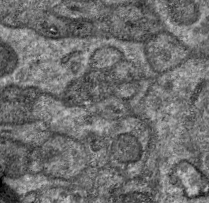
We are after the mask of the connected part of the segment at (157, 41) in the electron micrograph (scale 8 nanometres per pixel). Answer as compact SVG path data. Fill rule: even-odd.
M164 30L145 42L145 52L157 74L180 65L191 56L191 52L176 37Z

